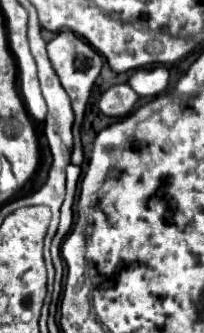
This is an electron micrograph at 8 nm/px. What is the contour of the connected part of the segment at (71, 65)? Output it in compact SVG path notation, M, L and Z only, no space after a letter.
M62 31L58 33L50 43L48 43L48 57L50 57L50 63L56 71L56 75L60 77L60 83L62 87L66 89L66 93L70 95L72 99L72 109L74 109L74 115L76 115L76 121L74 121L74 151L72 151L72 163L76 165L82 165L84 161L84 151L82 151L82 143L80 143L80 125L82 125L82 119L84 119L84 111L86 111L86 105L88 105L88 99L90 99L90 93L92 93L92 85L102 69L102 57L96 49L92 49L90 45L86 45L86 41L82 41L80 37L76 37L74 33L68 33L68 31Z

